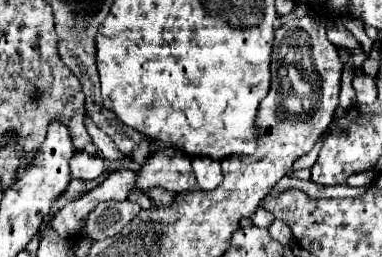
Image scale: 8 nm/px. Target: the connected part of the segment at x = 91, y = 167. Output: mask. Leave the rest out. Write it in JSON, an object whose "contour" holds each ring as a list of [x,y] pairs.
{"contour":[[[77,151],[71,159],[71,175],[75,179],[97,179],[105,171],[105,163],[101,155],[89,155],[85,151]]]}

